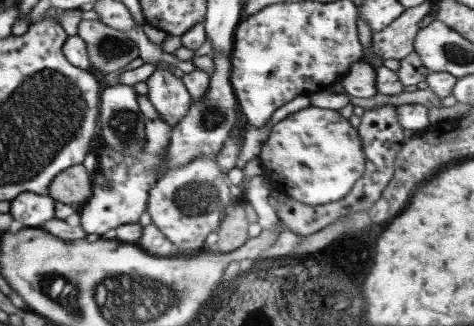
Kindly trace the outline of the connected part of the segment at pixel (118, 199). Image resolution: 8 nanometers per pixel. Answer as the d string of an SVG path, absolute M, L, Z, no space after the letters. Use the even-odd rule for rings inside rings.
M139 95L139 108L145 117L146 137L144 140L143 159L115 151L104 144L96 154L98 166L96 173L101 174L107 180L107 187L93 187L92 196L88 202L82 204L78 211L81 216L80 226L87 235L96 234L102 238L109 230L118 228L123 224L136 224L140 216L147 210L147 197L152 187L157 183L164 167L164 158L170 142L171 128L160 118L160 114L152 108L147 95Z

